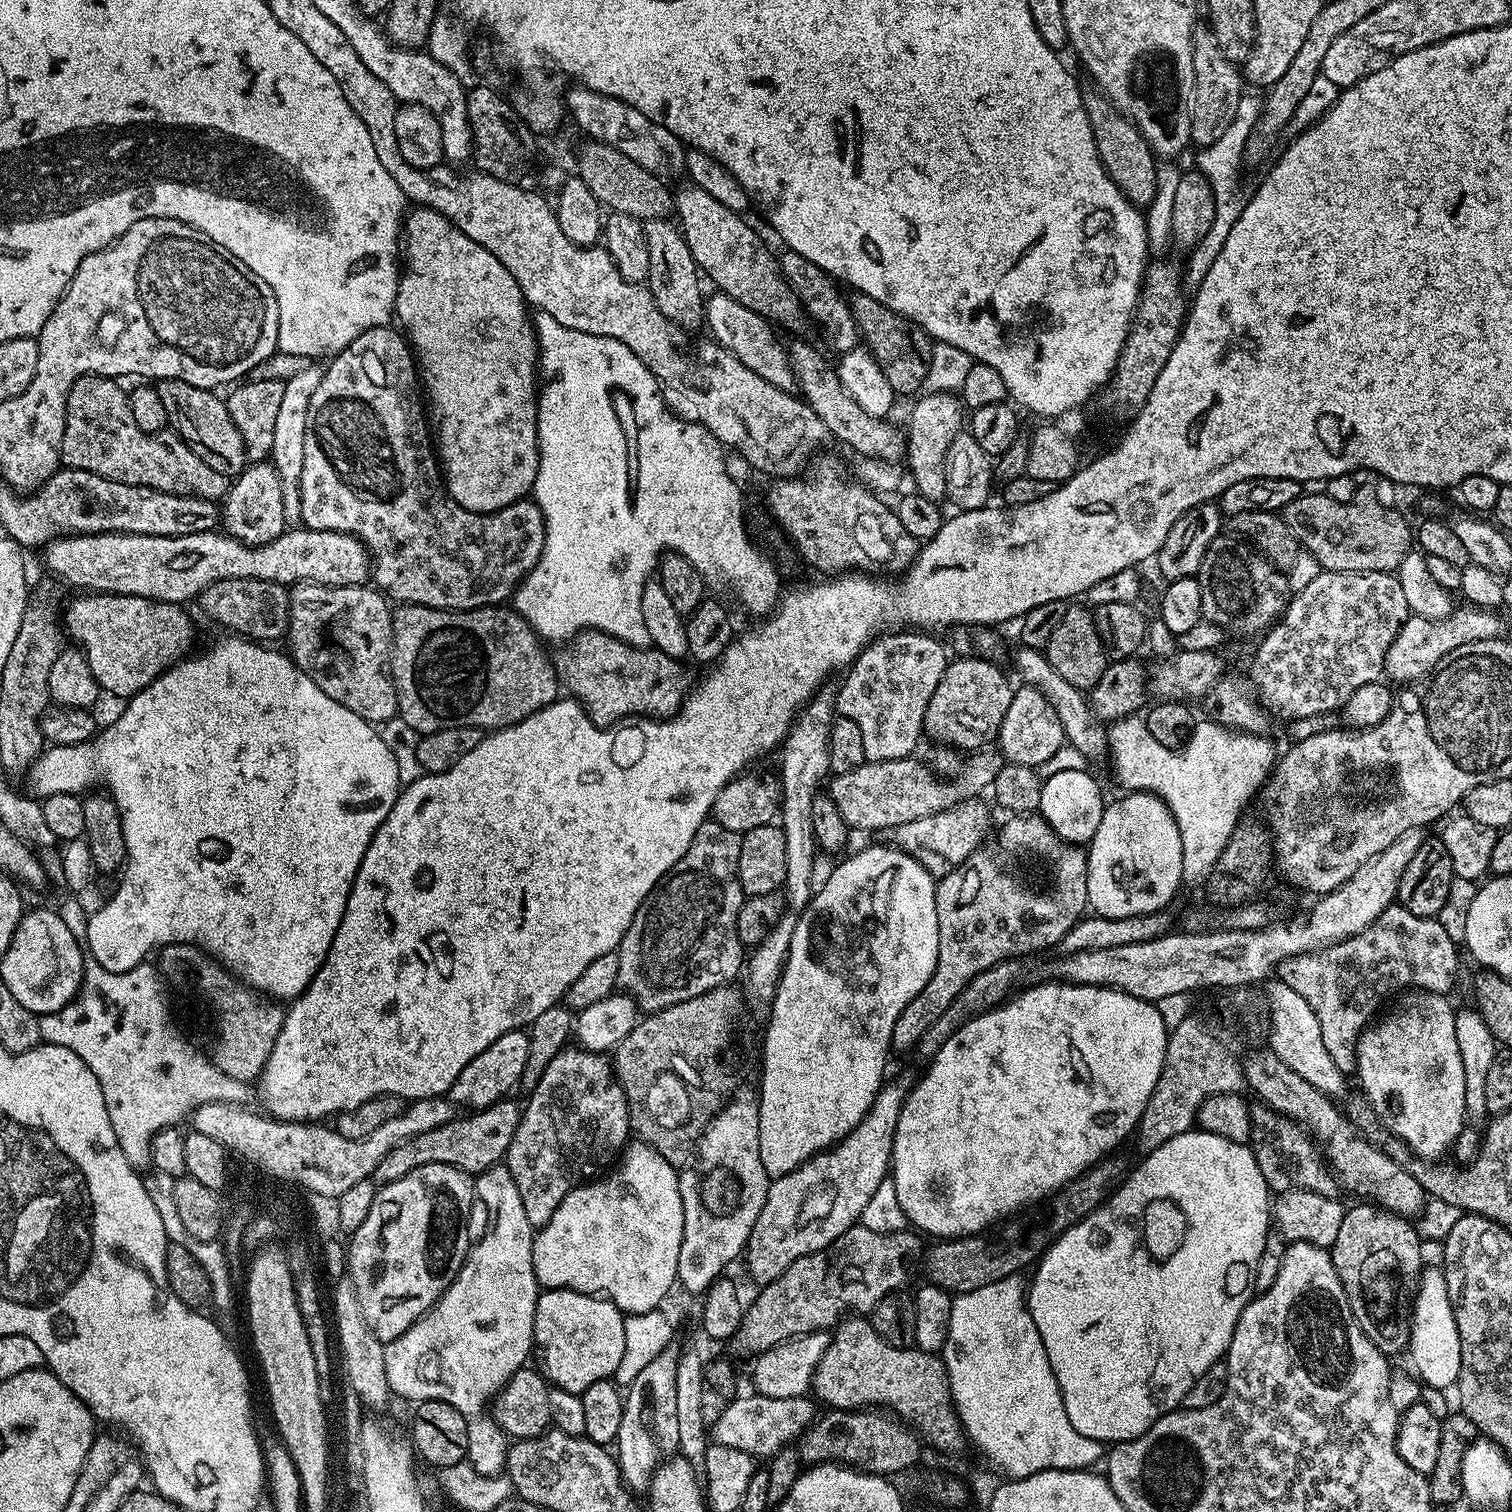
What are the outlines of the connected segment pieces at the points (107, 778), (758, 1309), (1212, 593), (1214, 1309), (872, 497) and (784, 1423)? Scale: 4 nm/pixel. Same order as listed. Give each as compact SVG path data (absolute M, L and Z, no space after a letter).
M228 634L225 635L225 637L225 640L220 640L217 644L210 645L205 652L198 653L199 651L197 651L195 654L189 654L177 660L167 672L160 675L154 682L150 682L150 686L146 686L136 696L131 697L131 699L125 703L128 705L125 706L124 713L122 713L109 728L101 727L95 738L85 740L82 744L58 744L45 747L40 757L32 763L26 779L32 783L33 794L31 793L31 795L33 797L37 796L36 798L53 796L54 794L62 794L63 792L84 794L89 790L95 789L97 786L103 786L106 789L107 795L111 796L112 801L114 801L120 811L122 834L126 838L126 854L128 858L122 869L122 875L119 877L121 880L120 885L116 888L116 893L114 893L96 913L93 911L91 915L89 915L88 929L83 937L86 941L87 955L91 957L91 959L96 960L98 966L102 966L111 972L125 972L126 970L136 967L137 964L145 963L145 961L149 959L148 955L150 955L152 951L153 955L157 950L165 948L167 944L194 944L197 948L201 948L205 954L211 956L213 960L217 961L221 968L227 970L233 977L238 978L239 983L269 998L275 998L277 1001L291 1002L306 991L308 983L314 978L314 974L324 965L326 954L334 942L334 934L338 934L338 926L342 922L342 914L346 914L346 902L348 901L348 895L352 889L354 878L358 874L358 866L362 866L362 858L370 846L372 835L376 833L378 826L382 826L386 814L390 814L394 802L401 794L400 764L396 761L396 756L392 753L391 746L375 732L377 729L373 727L371 723L364 721L358 714L354 714L353 711L346 709L345 706L339 705L338 702L334 702L333 698L328 698L311 677L295 664L291 656L285 654L283 651L282 653L275 652L275 650L272 649L275 647L265 646L263 643L249 640L242 636Z
M863 1226L847 1228L830 1246L798 1258L777 1280L759 1289L760 1293L753 1298L752 1304L750 1300L745 1307L738 1330L732 1335L732 1339L727 1341L727 1355L737 1361L747 1361L762 1355L783 1340L795 1340L802 1334L835 1329L845 1314L871 1313L872 1308L887 1295L899 1293L905 1287L903 1284L908 1276L908 1268L914 1267L915 1264L917 1267L922 1256L919 1238L921 1239L912 1230L875 1232Z
M1232 534L1218 535L1210 542L1210 550L1206 550L1206 558L1202 558L1198 579L1205 621L1227 622L1231 616L1240 615L1248 619L1227 622L1227 631L1232 634L1259 637L1283 616L1288 607L1287 575L1251 544Z
M1189 1130L1170 1138L1170 1142L1158 1146L1143 1159L1137 1168L1135 1165L1129 1171L1123 1184L1103 1206L1095 1208L1089 1216L1053 1240L1035 1265L1036 1277L1028 1284L1028 1312L1034 1318L1038 1334L1042 1334L1050 1366L1062 1390L1062 1402L1066 1406L1070 1424L1080 1434L1086 1434L1086 1438L1112 1446L1146 1434L1146 1430L1150 1430L1158 1418L1167 1412L1177 1411L1183 1405L1186 1390L1190 1390L1190 1386L1194 1386L1194 1382L1198 1382L1198 1378L1202 1378L1210 1366L1225 1359L1230 1338L1234 1338L1234 1326L1238 1326L1242 1310L1254 1295L1258 1258L1262 1258L1270 1231L1270 1189L1262 1178L1262 1170L1258 1170L1258 1162L1248 1144L1230 1142L1218 1134Z
M823 456L807 469L809 472L805 480L780 478L768 492L768 504L772 507L777 522L788 531L789 538L796 543L796 548L804 555L805 562L810 567L817 568L820 574L847 574L857 570L865 574L907 572L922 547L921 541L906 532L902 522L898 522L895 511L889 505L887 508L880 501L883 499L872 488L865 486L859 479L851 480L834 457Z
M740 1394L729 1399L726 1410L722 1410L722 1414L710 1428L710 1436L715 1443L727 1448L740 1448L743 1452L752 1453L756 1458L771 1458L778 1449L791 1445L799 1438L818 1412L815 1408L817 1405L807 1395L798 1398L766 1398L759 1394L751 1395Z

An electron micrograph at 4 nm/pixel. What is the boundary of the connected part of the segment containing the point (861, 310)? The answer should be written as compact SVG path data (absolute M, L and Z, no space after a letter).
M853 291L850 296L850 311L856 319L859 335L864 336L863 343L871 348L879 360L882 370L886 374L892 391L901 397L908 396L911 392L919 393L924 386L924 379L930 370L933 339L922 326L905 316L899 316L882 302L870 298L866 294Z

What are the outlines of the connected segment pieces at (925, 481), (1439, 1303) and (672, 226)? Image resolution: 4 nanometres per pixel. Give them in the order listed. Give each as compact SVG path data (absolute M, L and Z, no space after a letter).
M930 392L920 398L908 416L906 461L908 460L908 468L912 471L912 480L916 483L913 484L915 491L940 502L946 496L946 454L950 450L950 442L954 442L954 438L965 427L966 412L962 407L961 397L951 392Z
M1425 1267L1419 1273L1411 1301L1412 1319L1408 1337L1407 1355L1412 1355L1415 1375L1430 1387L1450 1389L1460 1378L1462 1366L1462 1342L1458 1338L1458 1322L1454 1322L1454 1310L1450 1294L1446 1290L1443 1267Z
M671 219L643 221L647 249L650 250L650 270L646 287L654 298L658 310L677 328L691 330L705 323L706 292L700 289L702 273L696 267L694 254L686 246L683 232Z

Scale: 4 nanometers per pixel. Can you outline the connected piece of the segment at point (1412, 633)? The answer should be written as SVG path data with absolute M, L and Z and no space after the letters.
M1475 606L1463 607L1453 607L1451 614L1441 620L1409 615L1408 621L1400 628L1386 654L1383 675L1389 676L1389 681L1397 680L1397 685L1407 686L1431 672L1439 660L1450 654L1450 650L1458 650L1458 646L1466 646L1470 642L1495 640L1503 633L1500 631L1504 624L1496 617L1495 611Z

